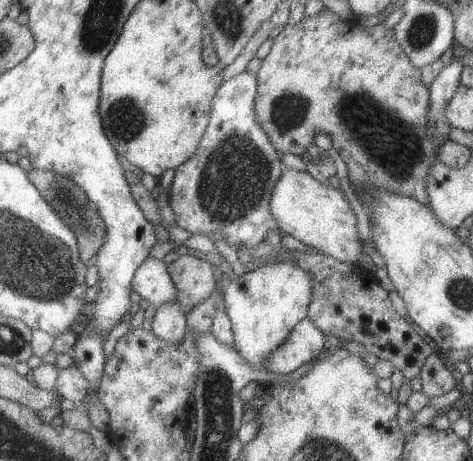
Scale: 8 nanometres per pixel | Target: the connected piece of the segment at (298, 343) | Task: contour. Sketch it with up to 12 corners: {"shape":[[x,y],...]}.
{"shape":[[308,317],[267,360],[269,372],[292,373],[323,353],[327,339]]}

